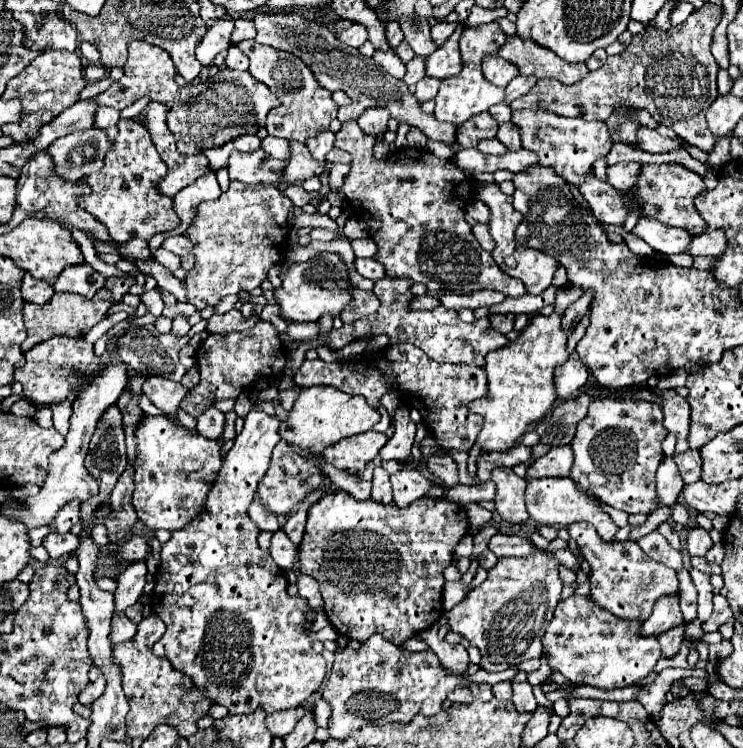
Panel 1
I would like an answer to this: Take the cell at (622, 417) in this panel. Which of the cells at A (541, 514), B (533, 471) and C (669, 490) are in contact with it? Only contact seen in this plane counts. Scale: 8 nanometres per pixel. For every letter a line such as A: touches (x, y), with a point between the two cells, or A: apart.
A: touches (586, 490)
B: touches (573, 459)
C: touches (655, 482)

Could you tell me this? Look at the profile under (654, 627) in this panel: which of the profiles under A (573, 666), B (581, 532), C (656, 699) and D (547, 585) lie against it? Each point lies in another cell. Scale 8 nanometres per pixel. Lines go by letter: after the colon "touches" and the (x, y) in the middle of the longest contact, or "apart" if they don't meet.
A: touches (645, 635)
B: touches (654, 604)
C: apart
D: apart

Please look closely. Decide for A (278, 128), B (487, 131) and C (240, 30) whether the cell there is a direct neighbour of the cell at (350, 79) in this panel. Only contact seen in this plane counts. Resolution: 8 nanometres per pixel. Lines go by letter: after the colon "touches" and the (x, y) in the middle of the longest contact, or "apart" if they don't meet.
A: touches (300, 59)
B: touches (455, 137)
C: touches (254, 29)

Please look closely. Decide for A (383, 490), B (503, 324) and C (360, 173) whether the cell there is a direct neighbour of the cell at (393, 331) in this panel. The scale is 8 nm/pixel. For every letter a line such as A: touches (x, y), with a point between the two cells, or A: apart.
A: apart
B: touches (494, 328)
C: touches (401, 277)

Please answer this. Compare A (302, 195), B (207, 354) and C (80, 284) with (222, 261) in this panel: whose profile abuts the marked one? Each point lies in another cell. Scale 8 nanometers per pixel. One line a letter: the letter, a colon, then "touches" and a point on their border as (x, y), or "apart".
A: touches (287, 196)
B: apart
C: apart

